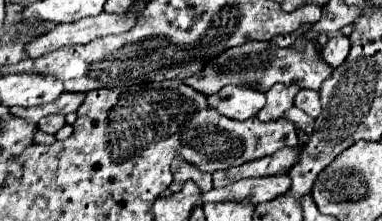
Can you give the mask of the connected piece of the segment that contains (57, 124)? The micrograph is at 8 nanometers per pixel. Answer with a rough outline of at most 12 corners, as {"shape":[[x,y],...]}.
{"shape":[[49,115],[39,121],[39,129],[55,135],[63,125],[63,115]]}

